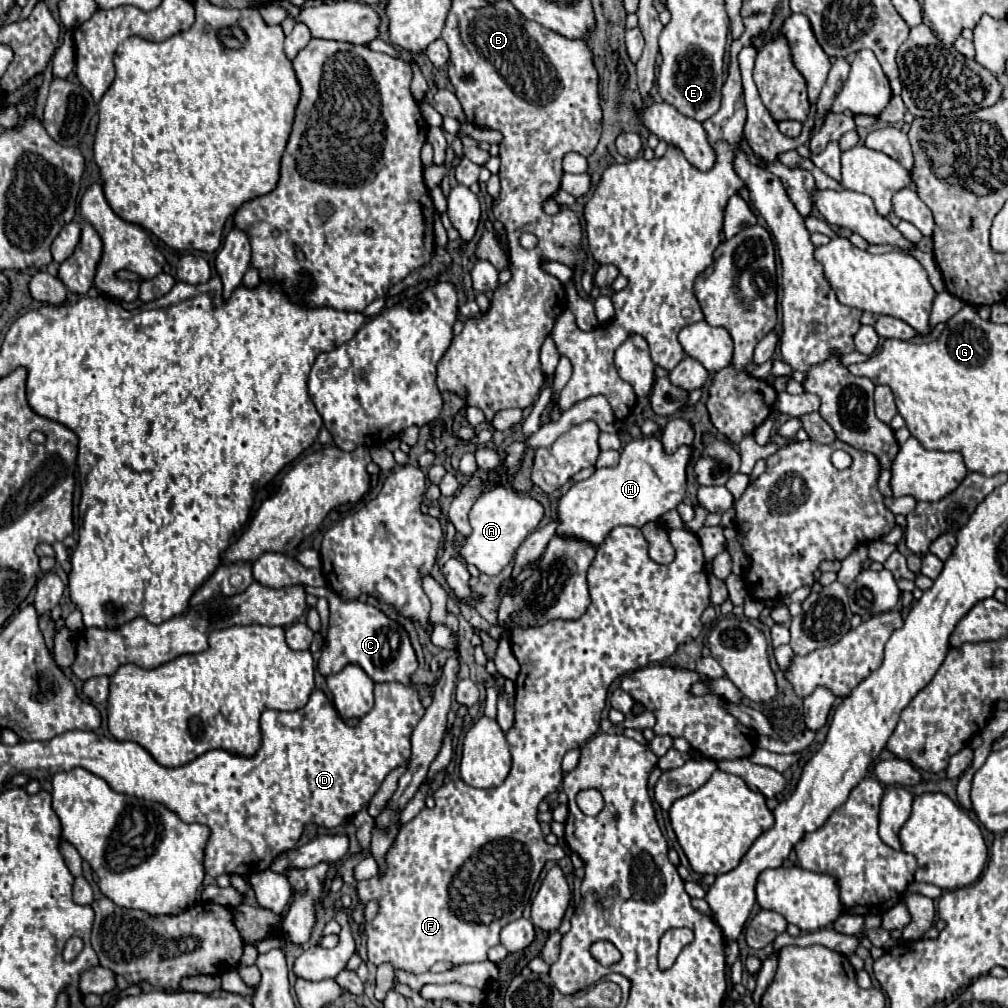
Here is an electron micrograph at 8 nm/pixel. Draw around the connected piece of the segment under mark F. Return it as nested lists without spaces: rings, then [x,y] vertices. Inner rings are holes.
[[[615,527],[597,549],[597,557],[587,571],[591,593],[587,613],[575,621],[551,621],[543,627],[513,629],[509,641],[521,671],[515,681],[515,727],[507,733],[513,757],[511,773],[495,789],[475,789],[461,779],[439,787],[433,795],[435,809],[421,809],[415,819],[401,827],[385,853],[385,873],[357,883],[359,905],[351,911],[351,919],[363,923],[369,935],[371,963],[391,963],[397,969],[419,975],[437,961],[455,965],[485,961],[487,951],[499,945],[499,931],[523,915],[545,863],[565,857],[559,845],[545,843],[537,821],[539,801],[563,781],[561,761],[565,753],[597,733],[607,689],[615,679],[649,663],[663,661],[675,653],[677,645],[693,641],[703,629],[701,613],[709,607],[709,581],[699,539],[683,529],[669,531],[669,539],[677,555],[673,563],[657,565],[647,555],[647,541],[641,529]],[[369,901],[377,901],[379,911],[371,921],[365,921],[365,905]]]

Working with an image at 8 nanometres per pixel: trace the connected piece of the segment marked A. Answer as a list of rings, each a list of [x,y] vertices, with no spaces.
[[[505,487],[485,491],[469,511],[471,533],[463,539],[459,557],[465,559],[465,563],[475,565],[479,573],[499,575],[513,561],[517,547],[525,541],[525,537],[537,529],[541,519],[543,507],[533,497],[525,493],[515,493],[513,489]]]

